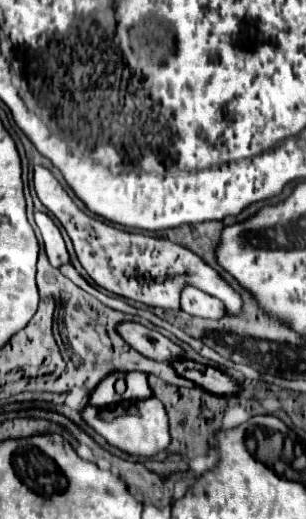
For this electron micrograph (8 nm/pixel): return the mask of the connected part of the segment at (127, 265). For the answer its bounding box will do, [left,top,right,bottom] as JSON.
[35,166,241,320]

